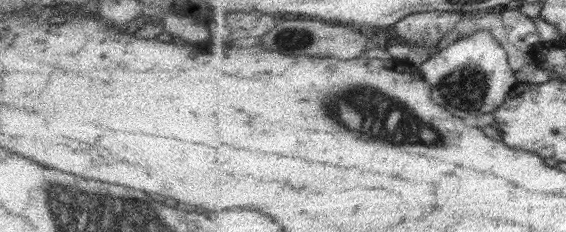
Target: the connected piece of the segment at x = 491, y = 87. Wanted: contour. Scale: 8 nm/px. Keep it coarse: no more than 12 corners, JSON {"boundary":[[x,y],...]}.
{"boundary":[[483,30],[418,68],[462,119],[494,113],[518,84]]}

